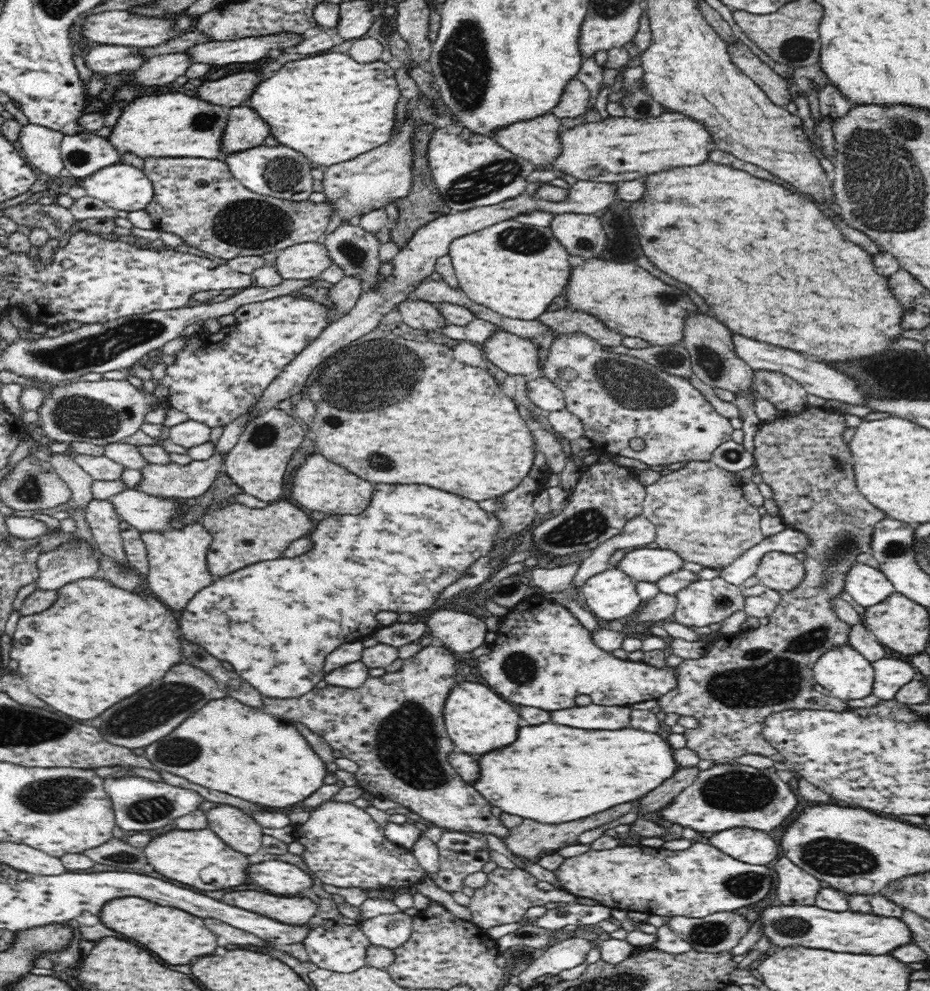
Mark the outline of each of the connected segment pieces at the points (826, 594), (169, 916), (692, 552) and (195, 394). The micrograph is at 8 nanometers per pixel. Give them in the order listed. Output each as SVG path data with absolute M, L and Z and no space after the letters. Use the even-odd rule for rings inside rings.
M810 406L798 415L785 413L774 422L761 422L754 434L754 465L762 476L762 482L772 490L771 498L778 507L778 516L787 528L806 534L808 544L803 550L805 577L795 590L782 593L780 604L768 617L768 624L760 625L751 631L740 631L740 634L720 636L708 645L708 653L703 657L684 659L674 668L677 685L673 691L667 692L657 701L664 713L693 716L699 720L698 728L686 729L683 734L687 740L687 747L696 751L702 760L726 764L744 757L762 755L776 762L786 761L763 736L765 718L785 710L826 710L828 706L828 702L814 700L820 696L814 692L814 684L817 682L813 675L813 666L820 656L830 649L850 645L851 631L851 625L838 618L833 600L840 598L840 594L845 591L844 578L854 564L858 563L857 558L870 552L874 527L886 519L886 515L869 503L856 486L849 445L842 438L846 428L843 414ZM840 450L842 458L830 458L830 454L838 454Z
M130 896L112 900L102 908L100 918L108 928L144 944L150 952L154 952L168 964L188 964L192 958L213 955L218 948L217 937L204 926L200 918L190 916L188 912L182 912L178 908L162 908L158 904L150 904L142 898Z
M688 462L686 467L662 475L654 484L646 487L643 515L655 524L658 549L674 551L684 562L700 564L702 568L726 568L749 548L764 540L760 528L760 512L742 495L743 479L737 472L728 472L708 462Z
M297 294L245 304L234 312L234 317L234 326L220 328L213 333L209 333L206 328L205 332L196 338L188 338L186 348L176 356L174 364L166 367L166 376L161 380L162 385L170 389L167 400L170 408L186 412L189 420L204 423L210 428L224 427L249 410L256 398L263 396L266 388L274 382L284 367L329 326L326 307Z

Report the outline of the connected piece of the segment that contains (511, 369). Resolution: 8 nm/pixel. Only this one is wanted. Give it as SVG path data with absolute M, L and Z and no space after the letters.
M496 332L482 346L488 362L495 364L508 375L532 375L539 372L538 348L529 339L524 339L510 332Z

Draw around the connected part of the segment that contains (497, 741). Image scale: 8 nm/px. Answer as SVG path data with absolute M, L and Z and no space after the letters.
M464 681L450 691L443 710L443 719L456 750L474 756L484 756L492 750L504 748L516 740L520 728L518 712L490 687Z

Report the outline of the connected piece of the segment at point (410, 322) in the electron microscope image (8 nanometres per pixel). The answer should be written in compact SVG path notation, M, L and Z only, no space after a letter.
M402 301L399 306L404 324L410 329L442 334L448 326L444 316L433 303L426 301Z

